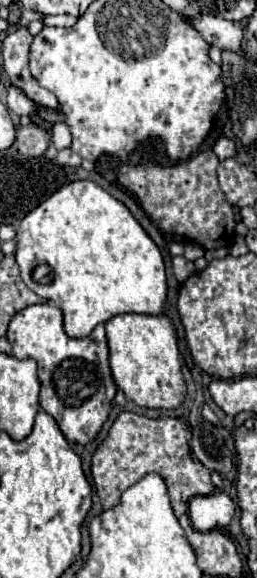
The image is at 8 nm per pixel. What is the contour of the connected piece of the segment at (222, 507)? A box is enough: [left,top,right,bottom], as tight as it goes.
[190,491,234,531]

